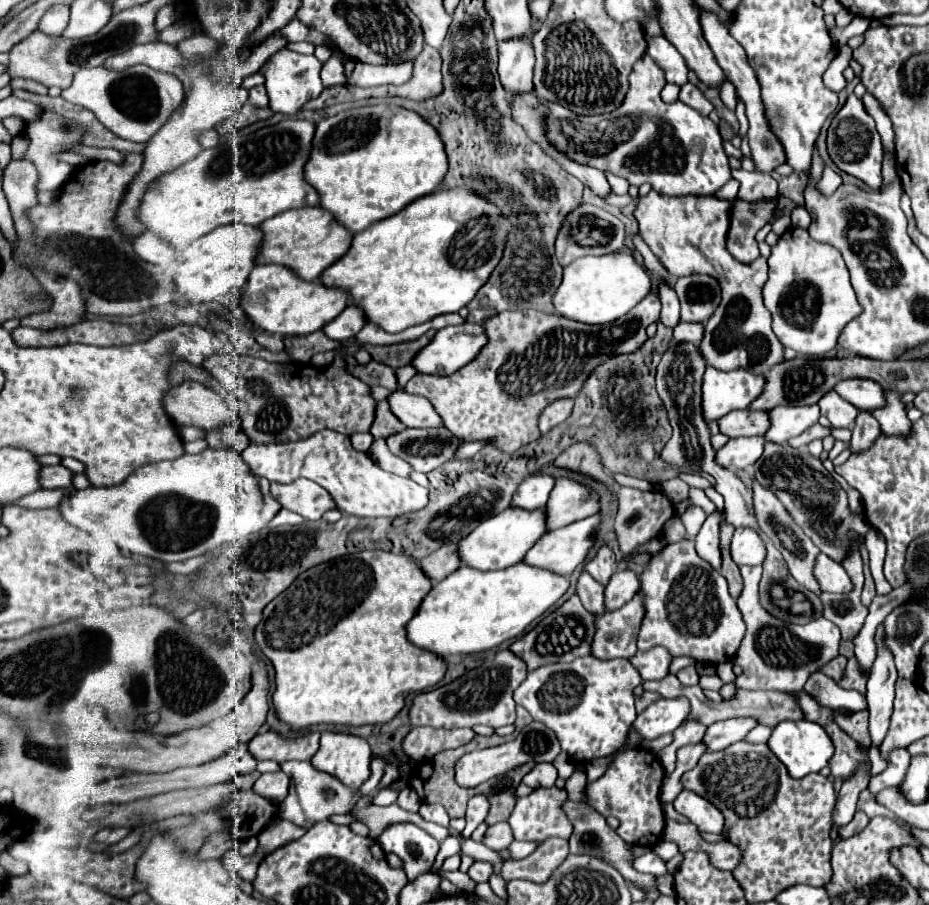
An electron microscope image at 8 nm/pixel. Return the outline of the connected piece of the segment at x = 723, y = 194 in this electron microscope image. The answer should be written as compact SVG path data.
M729 180L725 184L725 188L721 188L721 192L717 192L715 196L719 196L721 200L735 200L737 198L737 190L739 190L739 182L737 180Z

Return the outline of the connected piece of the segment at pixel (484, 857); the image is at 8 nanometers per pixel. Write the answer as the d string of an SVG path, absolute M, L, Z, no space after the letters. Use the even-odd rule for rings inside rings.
M471 838L467 839L461 845L461 854L471 856L475 860L489 861L494 866L494 872L501 874L501 868L505 861L498 852L487 848L482 843L477 843Z

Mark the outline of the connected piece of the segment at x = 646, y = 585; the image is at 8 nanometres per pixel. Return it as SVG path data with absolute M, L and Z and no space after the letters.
M693 540L663 546L641 574L639 592L645 608L637 636L639 650L665 646L673 656L693 656L705 664L727 662L735 656L745 636L745 622L729 594L727 580L695 552Z

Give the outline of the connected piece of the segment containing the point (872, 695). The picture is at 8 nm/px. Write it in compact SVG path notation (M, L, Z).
M883 626L877 628L875 642L877 642L877 660L875 660L869 680L867 680L865 698L867 698L867 710L869 710L871 746L879 748L887 734L889 718L893 712L897 670L895 670L891 652L883 644Z

